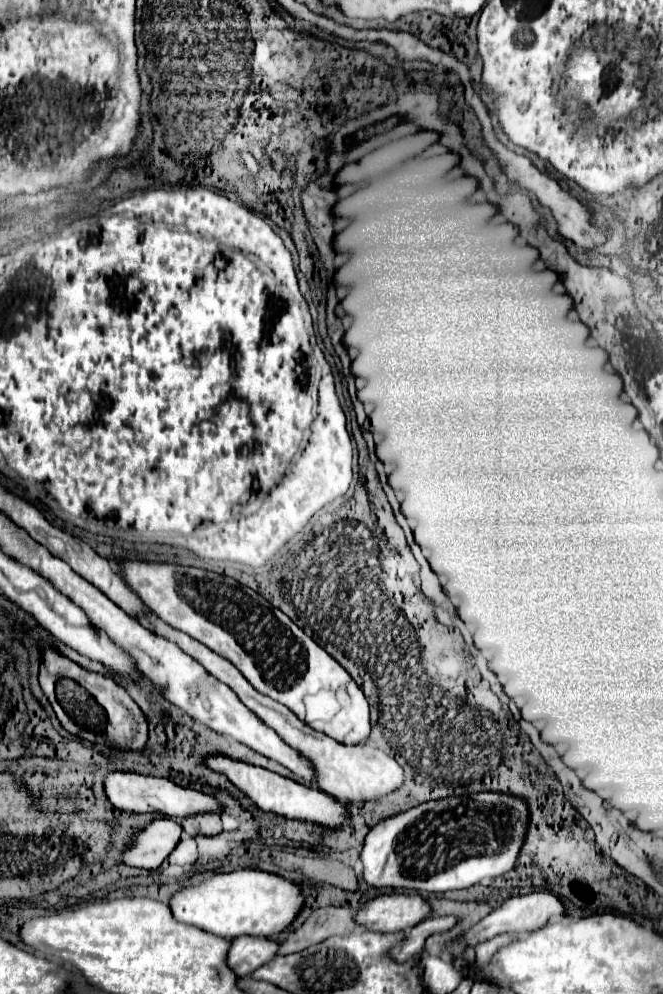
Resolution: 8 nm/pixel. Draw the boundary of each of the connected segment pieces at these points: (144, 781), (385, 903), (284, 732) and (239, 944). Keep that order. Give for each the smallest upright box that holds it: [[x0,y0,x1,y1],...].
[[103,771,221,817],[353,895,431,933],[139,617,405,803],[227,937,277,977]]

